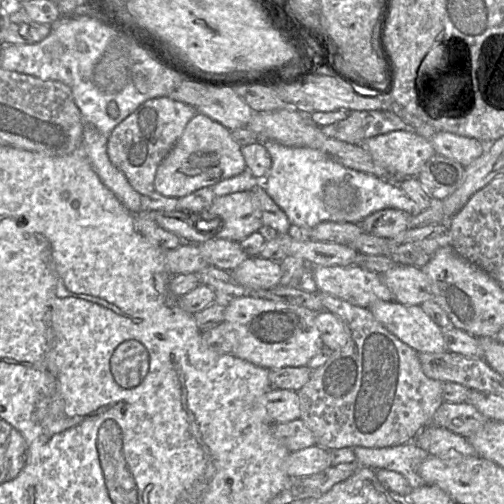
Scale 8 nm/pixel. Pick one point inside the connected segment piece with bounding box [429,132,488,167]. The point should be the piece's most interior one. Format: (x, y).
(464, 150)

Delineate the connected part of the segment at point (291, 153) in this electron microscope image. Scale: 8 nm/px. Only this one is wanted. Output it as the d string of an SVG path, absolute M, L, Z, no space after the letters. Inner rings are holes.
M272 140L258 141L264 143L272 159L270 173L262 184L273 201L287 215L293 226L293 232L299 236L304 236L304 232L326 221L360 224L369 215L384 209L399 209L410 215L422 212L394 181L347 168L315 149L288 147Z

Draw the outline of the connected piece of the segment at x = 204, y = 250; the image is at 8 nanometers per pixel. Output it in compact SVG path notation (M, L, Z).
M211 239L198 244L200 253L209 265L232 271L249 256L243 251L239 242L227 239Z

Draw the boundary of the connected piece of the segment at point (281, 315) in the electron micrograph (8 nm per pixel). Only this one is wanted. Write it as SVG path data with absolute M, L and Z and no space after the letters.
M252 295L230 298L224 321L232 325L236 335L232 354L268 370L307 366L324 346L316 325L317 313L303 306Z

